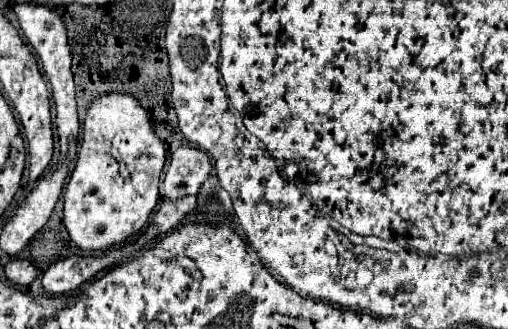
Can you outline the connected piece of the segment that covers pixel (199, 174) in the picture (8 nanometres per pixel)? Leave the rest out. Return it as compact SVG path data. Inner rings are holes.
M183 145L171 155L171 163L163 181L163 191L171 199L183 195L197 195L209 173L211 161L207 153Z

